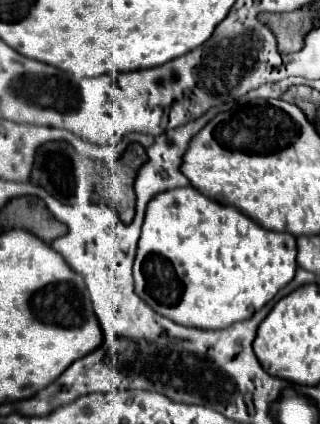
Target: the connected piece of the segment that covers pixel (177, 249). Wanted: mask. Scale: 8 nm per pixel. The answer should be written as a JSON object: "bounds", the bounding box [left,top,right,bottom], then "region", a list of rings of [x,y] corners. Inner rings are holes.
{"bounds":[133,186,297,330],"region":[[[193,186],[175,188],[157,194],[147,206],[133,266],[135,292],[157,314],[175,320],[177,324],[205,330],[221,330],[235,322],[251,318],[285,284],[289,284],[297,272],[295,256],[297,244],[293,234],[265,230],[237,208],[223,206],[203,196]]]}

